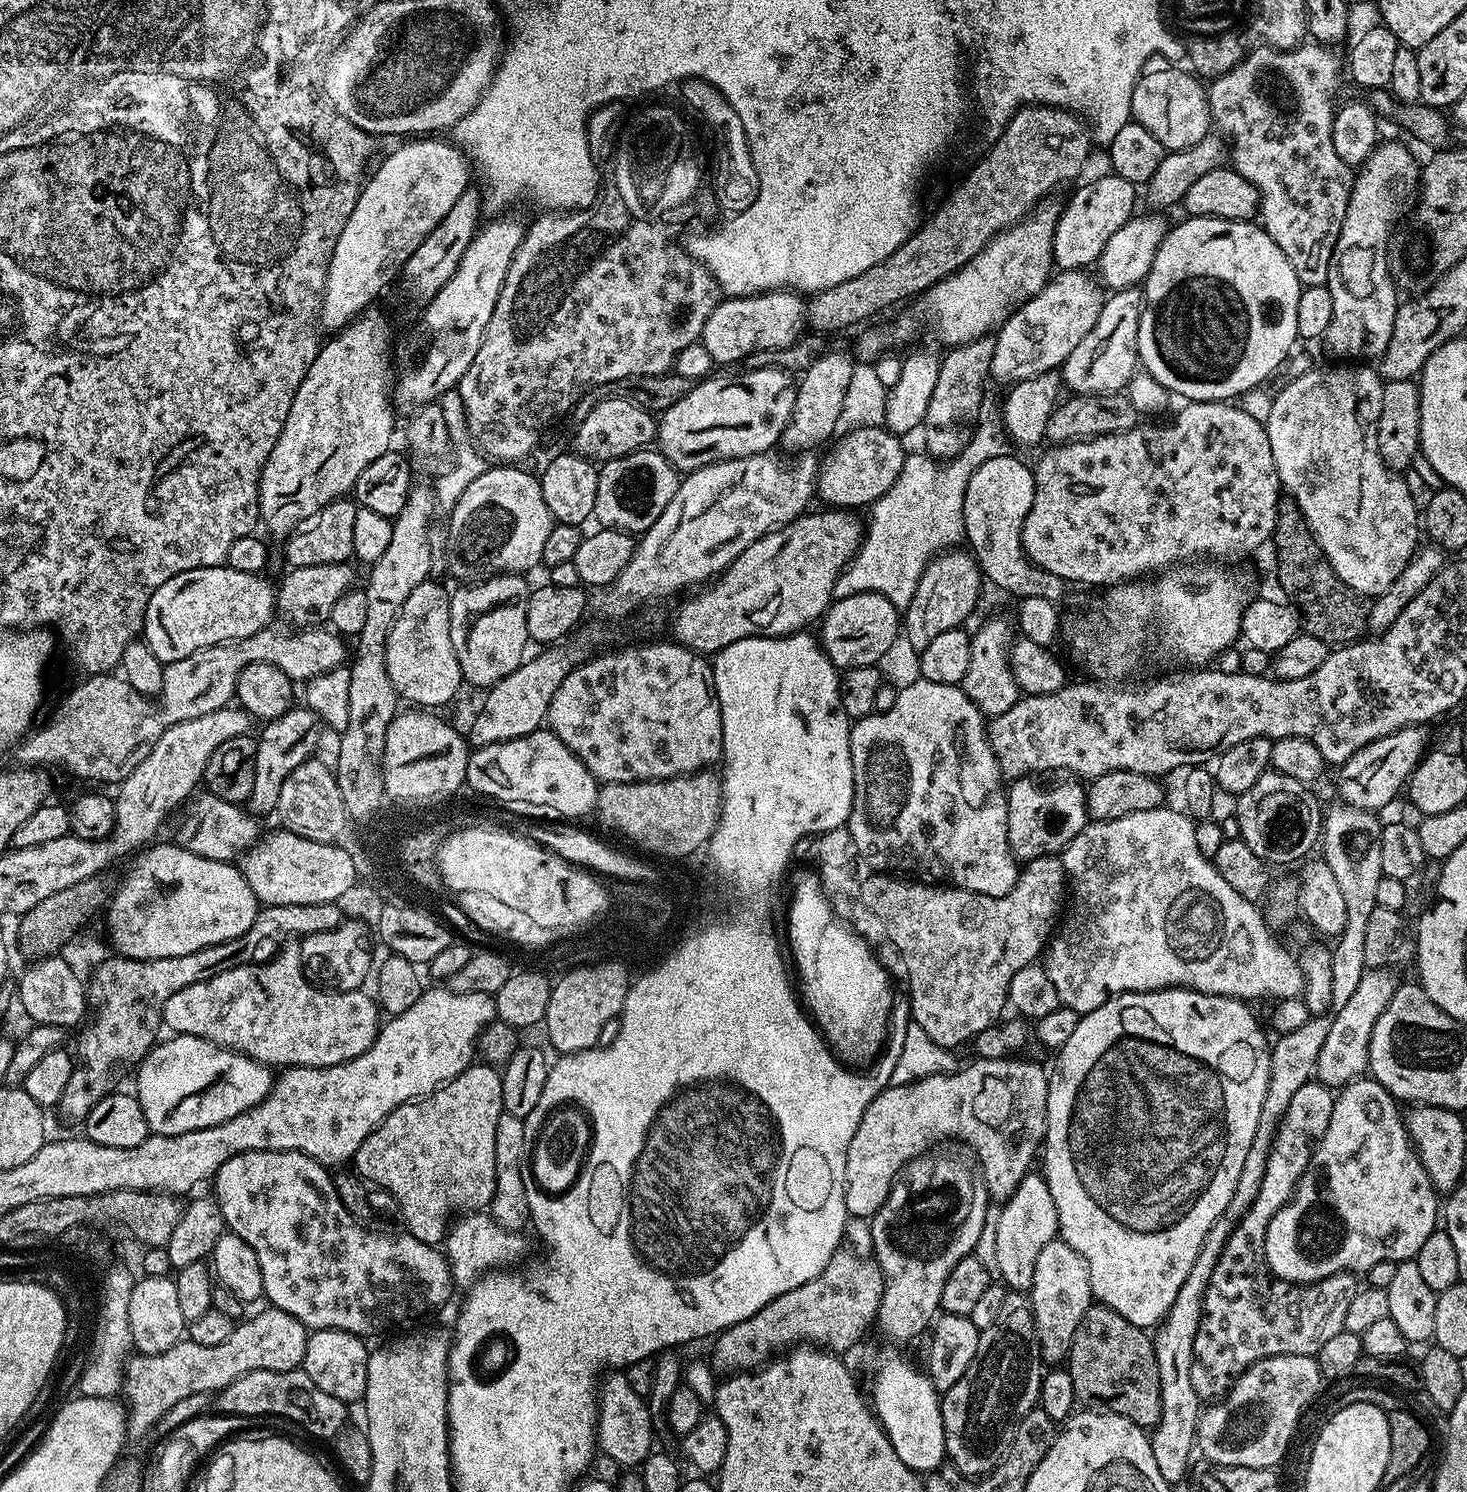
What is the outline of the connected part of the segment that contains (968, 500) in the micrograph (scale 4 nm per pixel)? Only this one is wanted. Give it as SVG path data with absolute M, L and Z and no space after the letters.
M1005 454L988 460L973 472L967 482L966 496L963 498L964 531L967 541L976 540L982 544L982 532L988 532L990 524L994 532L1000 532L1008 520L1014 520L1014 532L1019 532L1024 524L1025 516L1033 505L1036 489L1033 471L1019 464Z

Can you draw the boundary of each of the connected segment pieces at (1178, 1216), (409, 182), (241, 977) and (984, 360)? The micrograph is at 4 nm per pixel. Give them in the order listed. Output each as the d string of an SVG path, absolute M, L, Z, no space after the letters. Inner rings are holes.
M1164 988L1160 992L1126 992L1113 996L1081 1017L1074 1034L1070 1034L1069 1040L1058 1049L1057 1056L1060 1057L1048 1080L1046 1147L1042 1160L1044 1156L1044 1176L1048 1179L1048 1196L1056 1207L1053 1209L1060 1223L1059 1235L1084 1260L1092 1295L1106 1308L1112 1308L1108 1292L1110 1286L1118 1284L1118 1252L1122 1252L1122 1310L1117 1310L1117 1313L1145 1330L1159 1325L1168 1313L1182 1282L1186 1282L1186 1274L1190 1274L1190 1266L1194 1266L1194 1258L1198 1258L1198 1250L1204 1245L1210 1226L1224 1215L1233 1197L1234 1186L1238 1184L1238 1174L1242 1174L1246 1154L1250 1154L1250 1142L1254 1142L1258 1130L1259 1114L1262 1113L1270 1078L1271 1051L1270 1040L1260 1033L1256 1016L1248 1008L1251 1007L1245 1001L1191 992L1189 988ZM1102 1214L1104 1240L1108 1242L1092 1242L1094 1224L1102 1222Z
M437 138L409 139L407 141L409 144L402 145L397 152L386 157L380 169L378 169L372 177L367 177L366 183L363 185L362 191L359 193L356 205L354 206L356 210L355 216L352 216L352 221L351 224L347 226L346 234L343 235L343 239L340 239L339 252L336 252L335 263L332 265L331 288L329 289L327 304L324 308L324 318L328 320L329 325L343 324L343 326L347 328L353 320L373 307L373 305L377 303L376 299L378 299L395 280L398 280L398 277L403 273L410 254L414 254L414 250L418 250L418 246L422 246L422 242L440 225L442 218L446 218L446 214L450 214L450 206L454 206L454 202L458 202L460 195L469 191L468 168L470 172L470 161L468 157L464 155L463 151L461 151L455 143L449 142L449 144L447 144L444 140L436 139Z
M295 947L286 949L269 964L256 963L241 964L234 970L226 970L226 974L178 990L178 994L164 1004L163 1027L184 1036L197 1036L197 1041L207 1042L220 1050L233 1054L241 1052L241 1057L273 1070L338 1066L358 1058L376 1041L378 1004L371 995L363 996L365 993L360 990L329 996L321 994L306 983L300 967L300 954Z
M983 336L969 344L953 347L951 352L952 357L940 364L940 373L934 383L933 394L922 423L925 444L923 447L933 458L954 457L971 442L973 425L981 419L979 416L980 403L984 400L984 379L989 379L990 376L992 359L996 353L996 336Z

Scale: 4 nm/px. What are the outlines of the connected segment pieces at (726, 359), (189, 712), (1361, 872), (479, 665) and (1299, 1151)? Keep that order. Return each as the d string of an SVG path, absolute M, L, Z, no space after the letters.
M788 290L765 293L764 298L749 302L747 299L732 298L726 305L713 309L709 320L704 322L700 343L706 346L715 365L736 364L759 348L779 350L788 347L797 339L800 327L806 324L806 304L799 295Z
M211 646L209 648L202 648L196 653L192 653L182 659L179 659L175 661L174 663L170 663L168 665L165 665L164 672L163 672L163 687L161 688L162 693L162 701L164 700L164 706L160 710L154 710L150 713L148 713L144 717L139 717L138 723L137 723L137 733L139 734L139 737L144 741L148 741L148 744L153 744L157 741L159 741L164 735L162 735L166 730L167 732L170 729L173 729L173 727L185 720L192 720L192 719L198 719L199 717L206 715L207 713L210 713L213 711L213 709L227 705L231 700L229 700L232 696L234 696L235 693L235 683L236 679L247 669L248 662L246 660L242 660L241 658L238 658L238 648L235 649L233 646Z
M1341 803L1337 804L1338 806L1332 808L1323 813L1322 816L1322 849L1324 848L1324 853L1322 853L1323 859L1327 861L1329 867L1332 868L1334 878L1338 878L1338 886L1342 890L1342 898L1346 898L1346 910L1348 911L1348 916L1353 919L1353 922L1356 926L1364 926L1368 923L1368 914L1372 911L1375 911L1377 908L1376 902L1376 888L1377 884L1381 878L1381 871L1380 871L1380 859L1378 857L1378 841L1380 839L1380 829L1382 827L1381 821L1376 821L1377 818L1371 811L1366 809L1356 809L1351 808L1348 804Z
M504 604L501 608L489 607L487 612L471 621L466 635L464 649L461 647L458 652L463 683L482 690L492 689L514 674L526 660L524 651L530 645L528 613L523 607L515 608L512 604Z
M1309 1082L1297 1090L1280 1127L1274 1133L1272 1152L1268 1156L1268 1166L1265 1172L1267 1183L1289 1182L1290 1184L1300 1179L1300 1175L1307 1168L1310 1159L1309 1145L1322 1135L1330 1120L1333 1099L1330 1088L1321 1082Z

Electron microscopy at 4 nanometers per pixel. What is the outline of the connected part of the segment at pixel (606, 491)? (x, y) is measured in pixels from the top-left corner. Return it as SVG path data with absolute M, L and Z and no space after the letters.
M612 458L608 465L599 469L597 492L594 501L596 520L599 527L613 533L637 534L652 528L660 520L660 515L678 496L678 476L664 472L657 478L654 473L639 468L632 458Z

